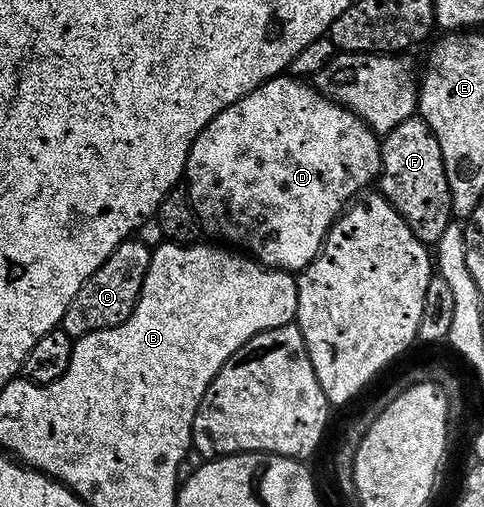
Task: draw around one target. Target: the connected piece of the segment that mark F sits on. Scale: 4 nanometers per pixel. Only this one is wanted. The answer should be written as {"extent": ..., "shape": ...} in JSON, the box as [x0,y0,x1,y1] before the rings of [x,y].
{"extent":[380,118,452,245],"shape":[[[410,118],[383,136],[380,157],[383,174],[385,176],[388,174],[396,186],[395,202],[399,210],[403,212],[408,222],[414,225],[417,237],[424,244],[436,245],[440,242],[444,228],[450,222],[452,205],[442,145],[438,145],[438,137],[423,119]]]}

